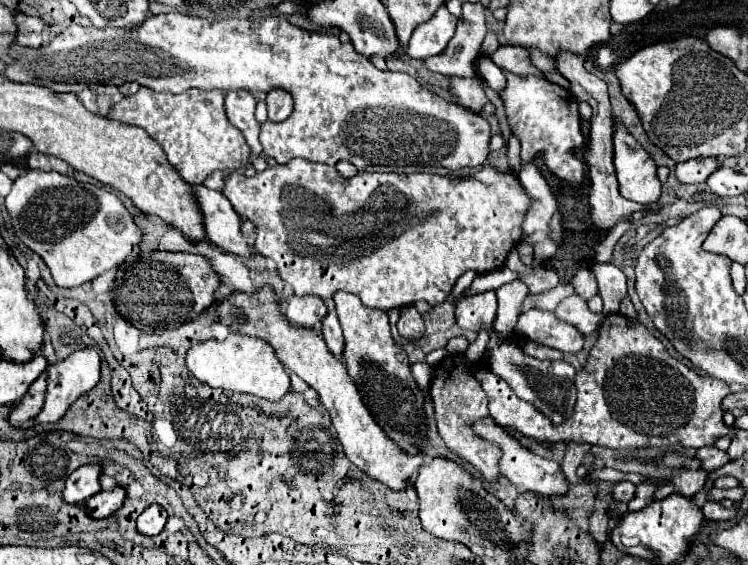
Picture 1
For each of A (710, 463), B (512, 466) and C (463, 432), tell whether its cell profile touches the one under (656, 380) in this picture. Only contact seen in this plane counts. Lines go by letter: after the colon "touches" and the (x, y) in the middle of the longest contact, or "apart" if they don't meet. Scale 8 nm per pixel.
A: touches (705, 446)
B: touches (497, 421)
C: touches (481, 388)

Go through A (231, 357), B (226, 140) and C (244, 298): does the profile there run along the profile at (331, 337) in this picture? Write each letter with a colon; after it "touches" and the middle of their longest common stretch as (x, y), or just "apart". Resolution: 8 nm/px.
A: apart
B: apart
C: touches (327, 347)

